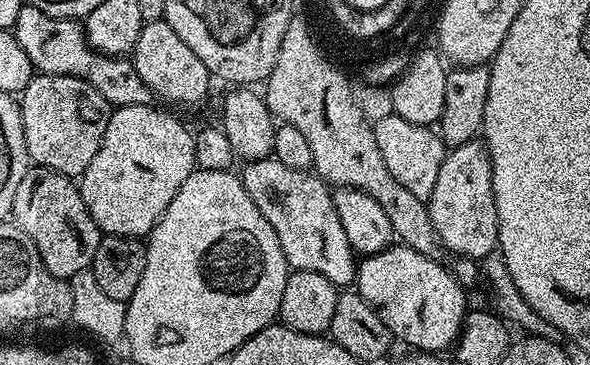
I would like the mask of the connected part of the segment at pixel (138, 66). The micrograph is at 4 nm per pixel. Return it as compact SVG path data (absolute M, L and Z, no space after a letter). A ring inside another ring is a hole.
M164 18L148 20L144 23L141 34L135 43L133 63L137 74L141 74L141 82L149 86L149 90L159 99L168 100L171 104L180 104L183 108L195 108L207 96L213 85L213 77L208 72L205 62L185 46L185 42L177 35L177 30L169 26Z

